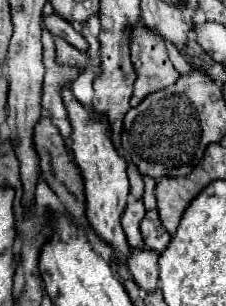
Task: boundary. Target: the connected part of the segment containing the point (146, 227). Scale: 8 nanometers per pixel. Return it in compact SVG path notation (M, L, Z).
M149 210L141 222L141 232L145 238L145 246L155 250L155 252L163 252L163 248L167 248L171 234L163 228L157 210Z

